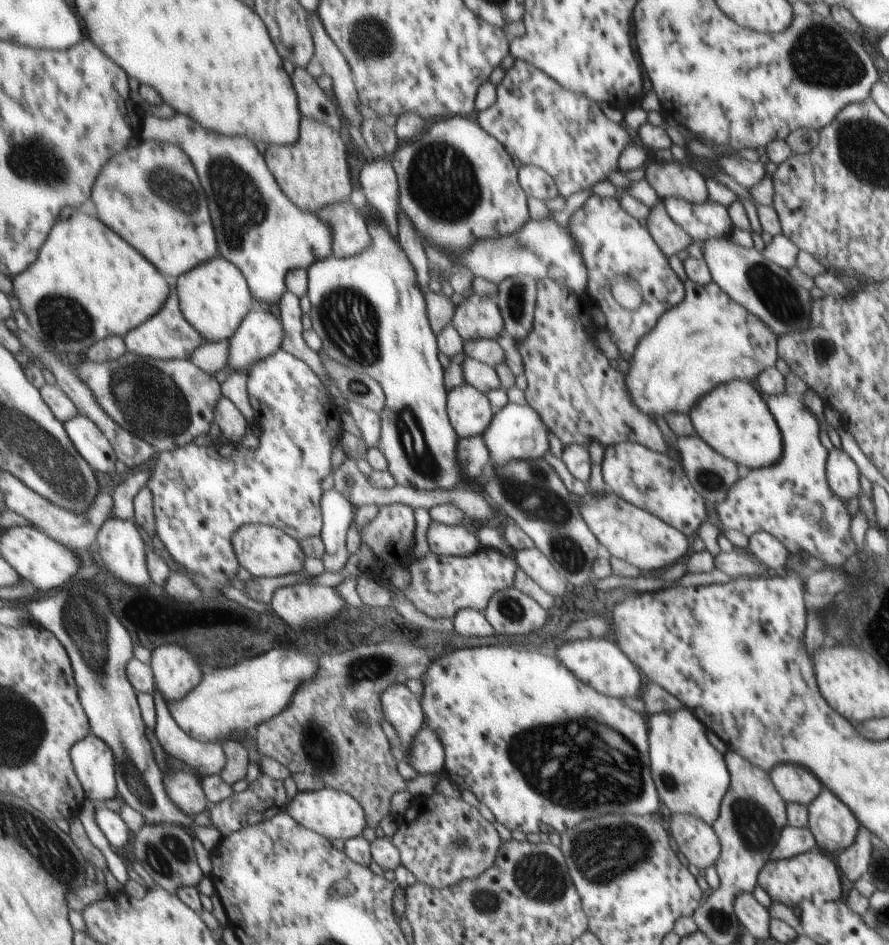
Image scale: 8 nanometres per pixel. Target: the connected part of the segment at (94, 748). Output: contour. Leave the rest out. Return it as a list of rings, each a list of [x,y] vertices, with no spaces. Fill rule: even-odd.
[[[92,733],[72,751],[76,770],[91,801],[112,800],[119,792],[117,758],[111,744]]]

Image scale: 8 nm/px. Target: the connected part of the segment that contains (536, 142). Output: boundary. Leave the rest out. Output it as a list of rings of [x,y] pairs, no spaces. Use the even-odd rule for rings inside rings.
[[[520,59],[511,60],[495,89],[497,97],[494,104],[475,114],[480,126],[505,145],[520,164],[534,165],[549,173],[560,187],[560,196],[567,199],[602,180],[608,180],[606,176],[618,170],[618,158],[623,154],[624,146],[630,144],[630,134],[624,132],[620,123],[608,120],[598,104],[564,90],[563,85],[548,77],[543,70]]]

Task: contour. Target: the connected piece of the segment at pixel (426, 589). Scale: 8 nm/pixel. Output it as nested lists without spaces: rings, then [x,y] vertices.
[[[481,546],[470,555],[427,555],[423,560],[413,560],[408,566],[412,574],[412,584],[407,590],[402,590],[415,604],[416,608],[435,619],[454,618],[463,608],[479,609],[484,612],[493,595],[497,591],[504,591],[515,586],[520,564],[514,557],[509,557],[498,549]]]

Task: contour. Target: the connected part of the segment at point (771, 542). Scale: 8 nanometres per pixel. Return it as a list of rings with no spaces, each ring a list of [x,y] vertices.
[[[759,532],[749,538],[748,550],[766,568],[784,569],[789,562],[790,550],[786,550],[782,543],[783,541],[771,533]]]

